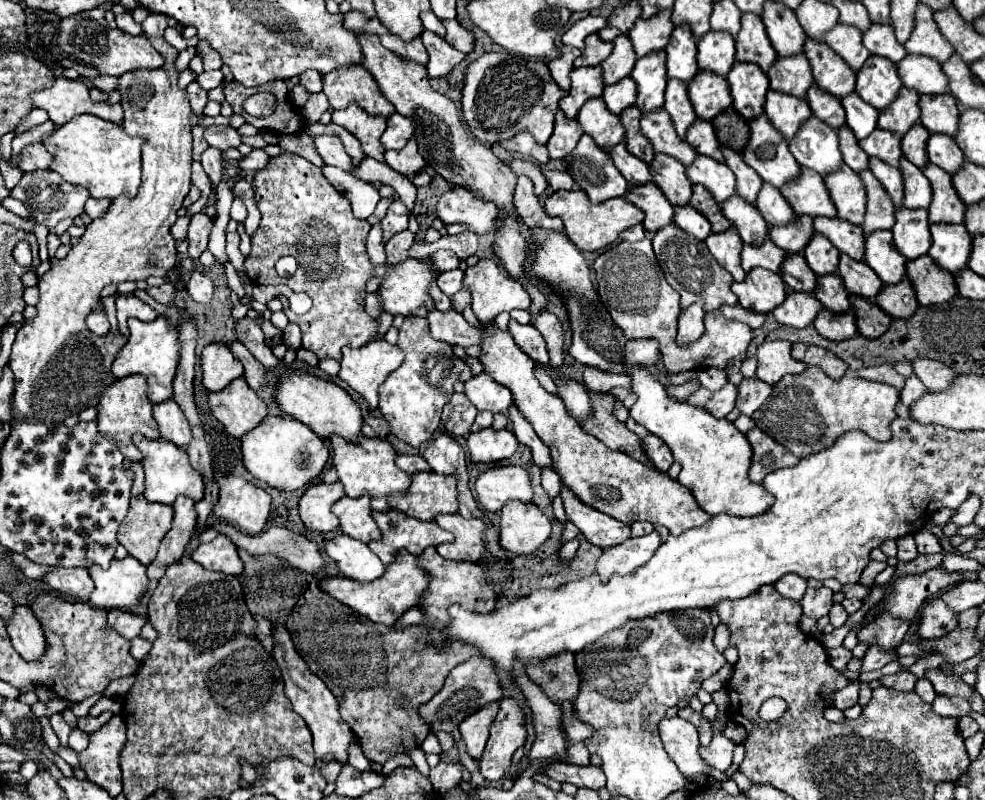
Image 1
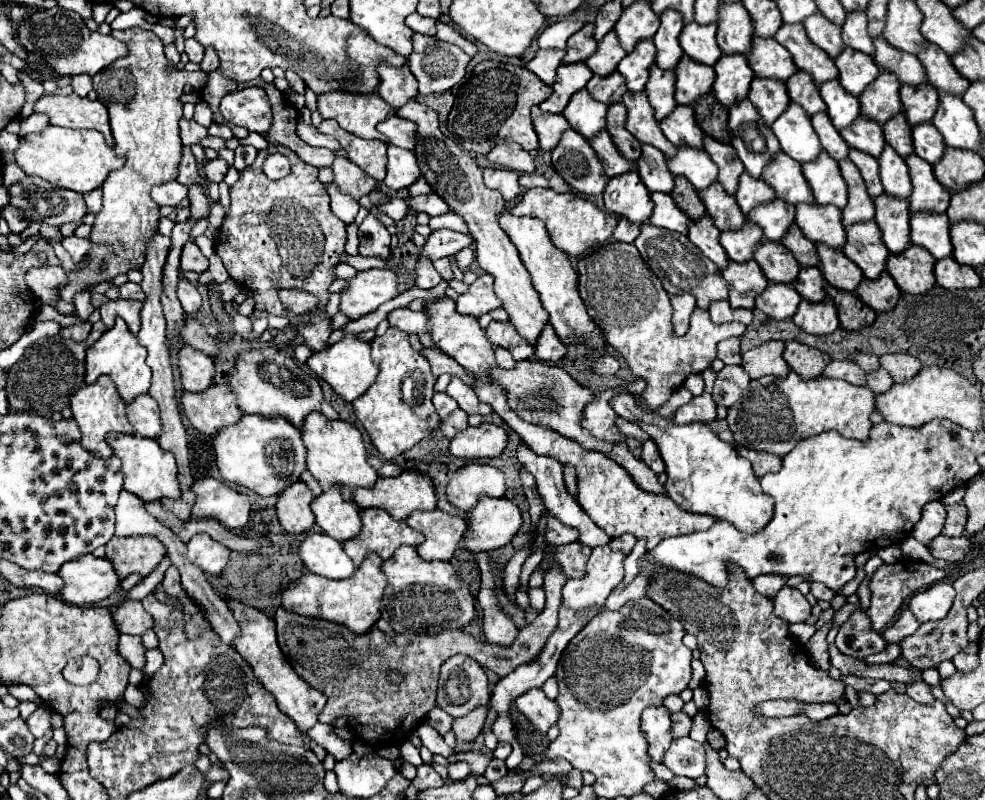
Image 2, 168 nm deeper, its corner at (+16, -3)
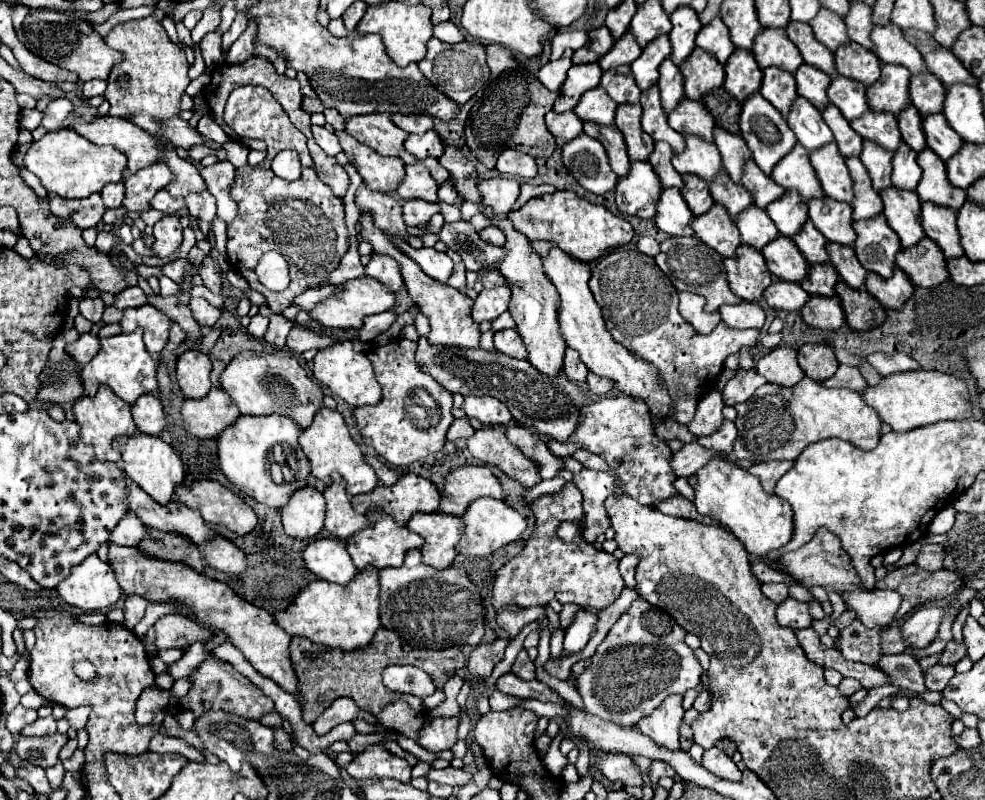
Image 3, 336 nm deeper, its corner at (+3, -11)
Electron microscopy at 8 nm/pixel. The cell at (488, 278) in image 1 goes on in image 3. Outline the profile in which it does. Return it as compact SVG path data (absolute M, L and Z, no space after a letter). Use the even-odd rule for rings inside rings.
M497 286L493 290L481 290L479 296L475 298L475 304L473 304L473 310L471 310L471 316L473 320L479 324L479 322L485 322L485 320L495 320L497 316L501 316L507 308L509 308L509 300L511 300L511 292L509 292L509 286Z

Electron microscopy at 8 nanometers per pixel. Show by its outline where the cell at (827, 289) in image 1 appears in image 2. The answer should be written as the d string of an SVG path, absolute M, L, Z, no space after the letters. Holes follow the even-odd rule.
M802 268L794 282L794 288L808 302L822 302L826 298L824 278L818 268Z

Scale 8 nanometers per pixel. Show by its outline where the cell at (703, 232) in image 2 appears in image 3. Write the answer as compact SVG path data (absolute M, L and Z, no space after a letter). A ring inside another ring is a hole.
M713 204L713 208L705 216L693 216L691 228L701 242L711 246L725 258L735 256L735 250L741 244L737 226L729 218L723 204Z

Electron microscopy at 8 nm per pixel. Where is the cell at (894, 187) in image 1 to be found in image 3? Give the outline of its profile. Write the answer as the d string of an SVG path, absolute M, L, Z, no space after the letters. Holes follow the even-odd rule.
M863 140L863 152L859 158L865 164L877 192L891 186L891 152L885 152L879 144L873 144L871 140Z

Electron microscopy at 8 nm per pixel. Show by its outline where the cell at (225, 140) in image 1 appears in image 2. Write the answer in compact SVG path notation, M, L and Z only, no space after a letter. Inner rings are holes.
M182 118L180 120L180 136L182 136L182 144L192 146L192 144L200 144L200 140L204 140L208 136L208 130L194 120Z

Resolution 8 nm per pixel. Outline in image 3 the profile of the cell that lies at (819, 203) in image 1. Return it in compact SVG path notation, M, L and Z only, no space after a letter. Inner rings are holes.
M797 142L795 148L773 168L771 178L781 184L785 190L799 190L805 200L821 198L821 182L809 162L809 152Z

